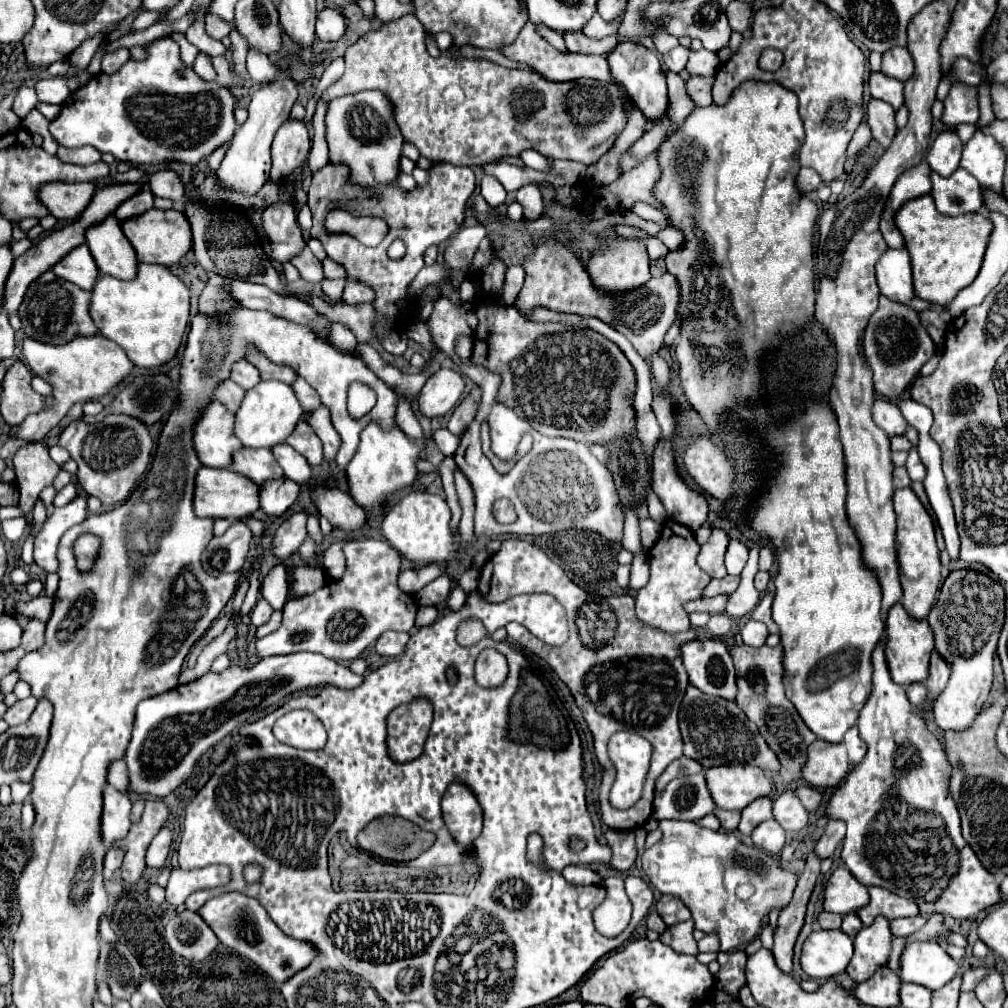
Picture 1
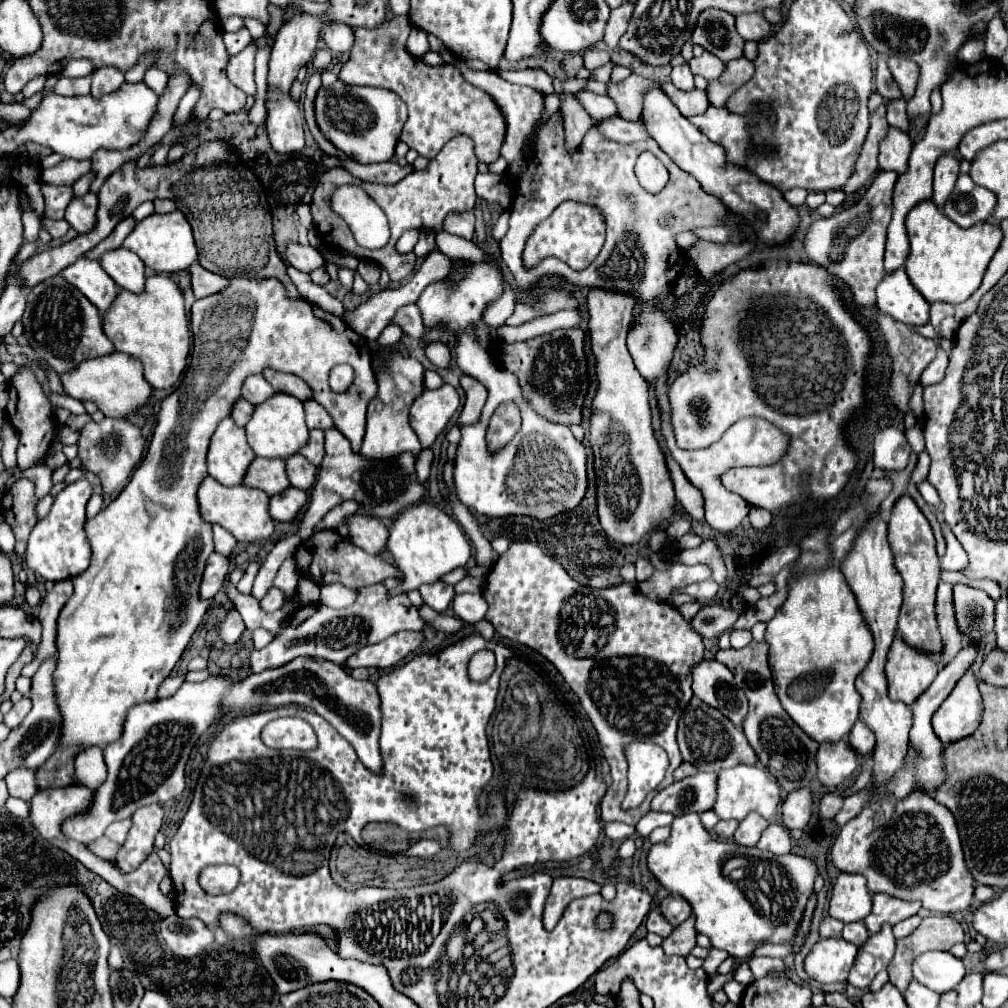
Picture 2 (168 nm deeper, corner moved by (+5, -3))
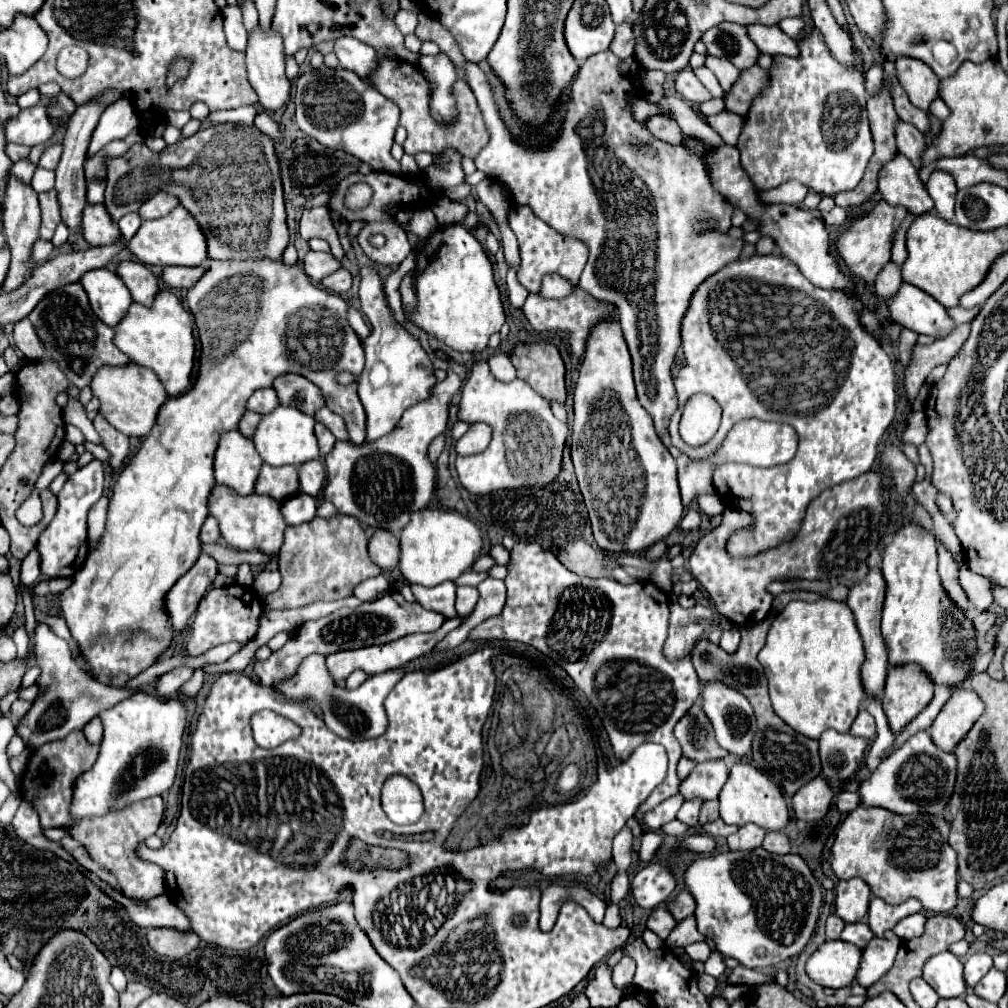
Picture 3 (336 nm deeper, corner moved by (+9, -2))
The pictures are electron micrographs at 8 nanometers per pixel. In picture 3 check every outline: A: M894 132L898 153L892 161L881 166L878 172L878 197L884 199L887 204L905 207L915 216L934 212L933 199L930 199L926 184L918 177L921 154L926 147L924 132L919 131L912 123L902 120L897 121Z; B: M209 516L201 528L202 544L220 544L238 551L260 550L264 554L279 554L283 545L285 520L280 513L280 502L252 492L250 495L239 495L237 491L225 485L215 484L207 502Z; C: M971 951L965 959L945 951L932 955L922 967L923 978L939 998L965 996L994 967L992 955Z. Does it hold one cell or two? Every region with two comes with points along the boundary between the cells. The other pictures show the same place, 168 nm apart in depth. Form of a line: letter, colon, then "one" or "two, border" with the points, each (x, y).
A: two, border (898, 153), (904, 154), (918, 168)
B: two, border (209, 516), (211, 515), (216, 520), (223, 542)
C: two, border (963, 959), (963, 979), (969, 990)

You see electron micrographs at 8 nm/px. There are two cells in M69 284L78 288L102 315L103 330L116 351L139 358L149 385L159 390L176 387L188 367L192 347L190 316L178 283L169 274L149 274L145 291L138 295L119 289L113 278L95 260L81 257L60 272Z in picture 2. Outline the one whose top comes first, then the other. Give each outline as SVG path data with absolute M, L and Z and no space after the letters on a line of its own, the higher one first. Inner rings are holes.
M81 257L74 261L60 272L60 276L64 276L69 284L78 288L101 315L112 308L113 301L119 295L119 286L113 278L103 270L98 261L89 258Z
M149 274L145 291L138 295L120 289L112 308L102 315L103 330L116 351L139 358L149 385L159 390L176 387L188 367L192 347L190 316L178 283L169 274Z

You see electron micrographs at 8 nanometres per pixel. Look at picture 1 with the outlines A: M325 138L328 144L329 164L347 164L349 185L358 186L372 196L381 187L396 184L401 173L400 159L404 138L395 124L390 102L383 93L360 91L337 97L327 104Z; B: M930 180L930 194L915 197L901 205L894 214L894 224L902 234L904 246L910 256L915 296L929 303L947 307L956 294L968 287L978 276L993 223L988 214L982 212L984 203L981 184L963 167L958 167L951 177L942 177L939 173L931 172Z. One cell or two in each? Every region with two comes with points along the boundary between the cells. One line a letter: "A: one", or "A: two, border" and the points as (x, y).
A: one
B: two, border (930, 194), (935, 208), (943, 214), (956, 215), (966, 212), (981, 212)

